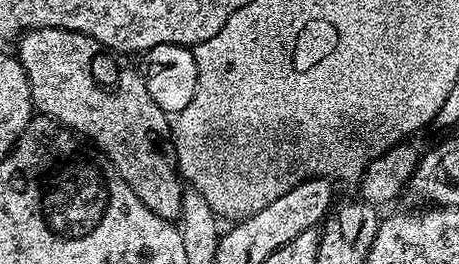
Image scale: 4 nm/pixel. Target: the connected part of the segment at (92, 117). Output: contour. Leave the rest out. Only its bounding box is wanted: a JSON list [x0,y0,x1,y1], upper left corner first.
[19,28,183,222]

